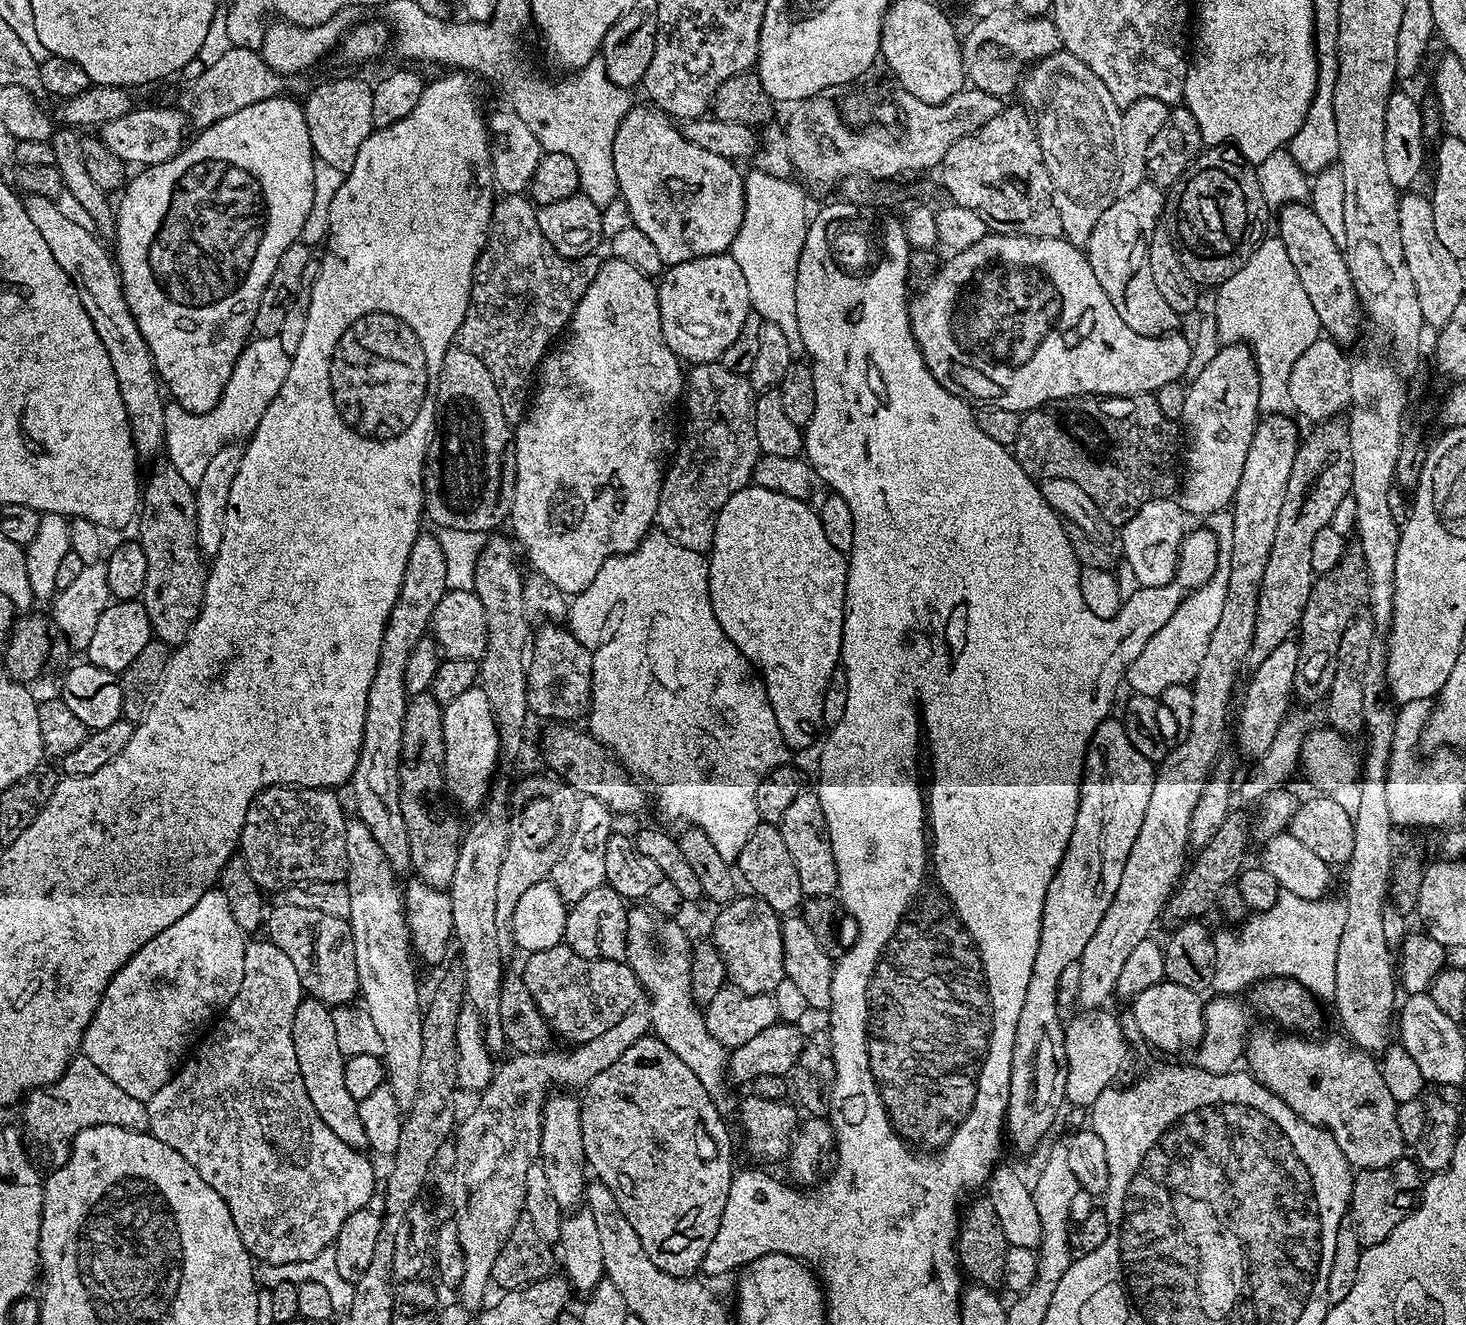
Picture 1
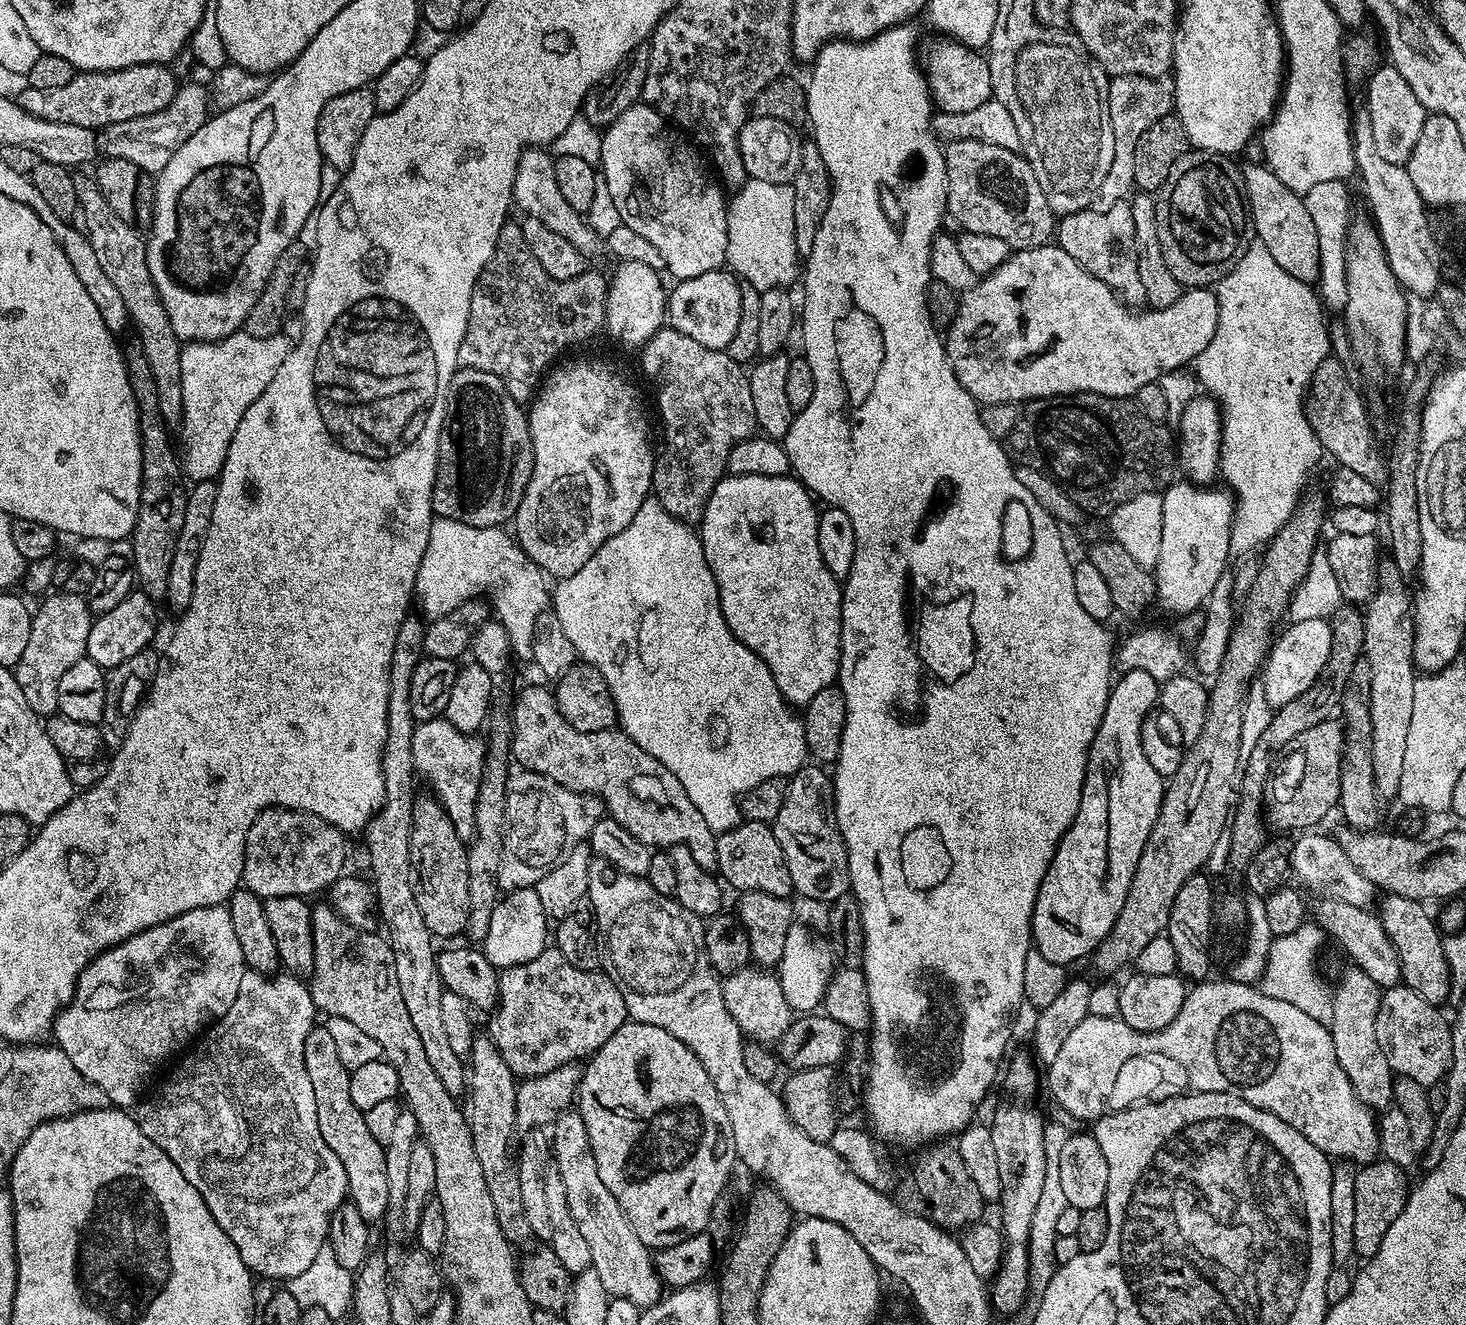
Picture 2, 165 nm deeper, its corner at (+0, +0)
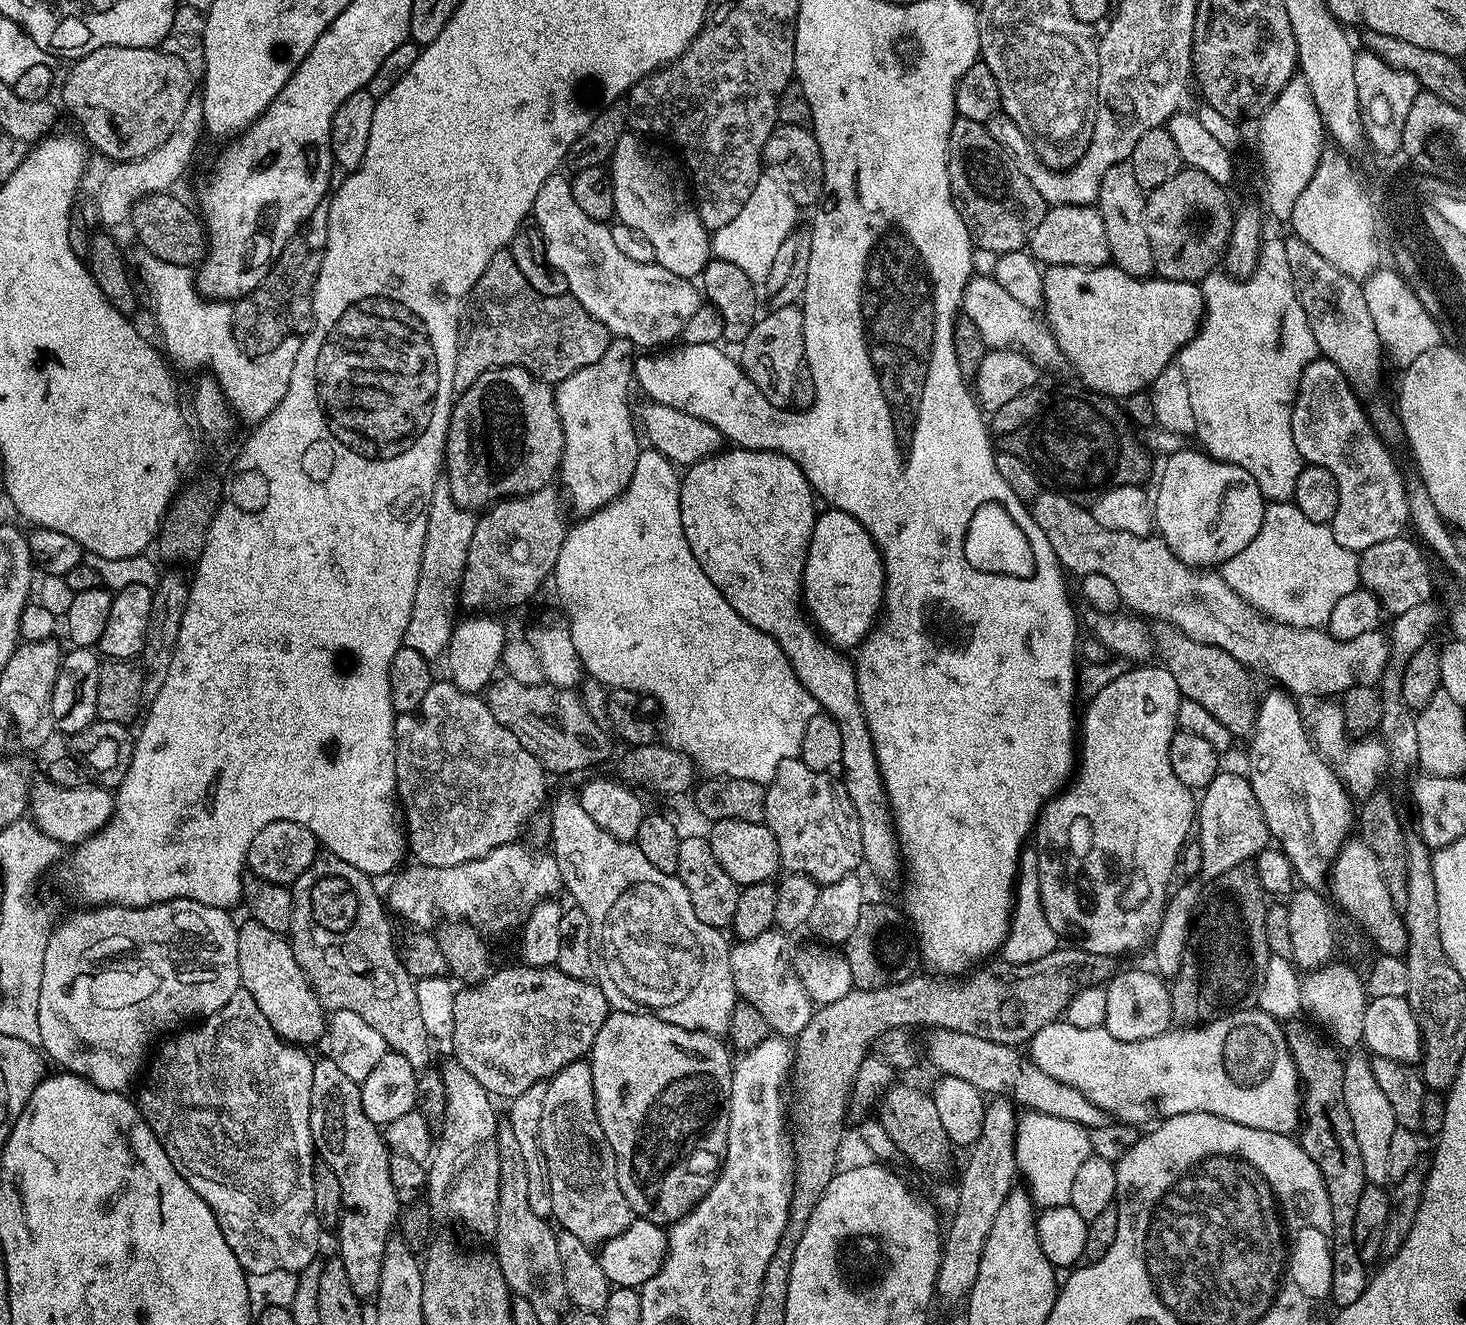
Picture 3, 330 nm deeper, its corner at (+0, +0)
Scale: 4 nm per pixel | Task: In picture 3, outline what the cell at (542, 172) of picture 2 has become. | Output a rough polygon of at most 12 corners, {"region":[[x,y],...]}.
{"region":[[572,181],[530,216],[548,263],[613,337],[671,345],[701,289],[626,258]]}

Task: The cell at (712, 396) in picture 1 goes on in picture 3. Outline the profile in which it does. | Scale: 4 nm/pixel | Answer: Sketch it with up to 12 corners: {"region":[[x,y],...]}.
{"region":[[511,251],[462,313],[452,391],[502,366],[555,386],[610,333],[571,294],[534,290]]}

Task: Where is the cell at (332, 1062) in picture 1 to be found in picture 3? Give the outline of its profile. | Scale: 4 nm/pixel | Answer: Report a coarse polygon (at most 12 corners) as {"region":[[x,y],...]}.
{"region":[[312,1066],[310,1134],[340,1187],[338,1257],[375,1297],[402,1205],[360,1085]]}

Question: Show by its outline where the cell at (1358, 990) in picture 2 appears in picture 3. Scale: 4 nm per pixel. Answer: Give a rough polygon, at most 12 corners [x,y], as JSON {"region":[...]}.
{"region":[[1369,1057],[1345,1059],[1342,1094],[1365,1181],[1390,1181],[1398,1127]]}

